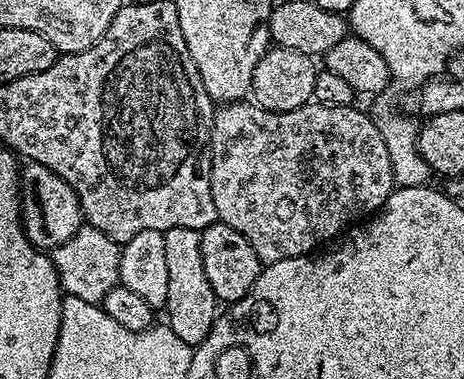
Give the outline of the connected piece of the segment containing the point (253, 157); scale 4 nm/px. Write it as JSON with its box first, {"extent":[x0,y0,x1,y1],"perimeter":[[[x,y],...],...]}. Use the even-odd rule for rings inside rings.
{"extent":[209,100,395,264],"perimeter":[[[252,100],[227,102],[216,107],[211,136],[209,137],[211,196],[215,200],[215,212],[220,221],[226,222],[231,228],[235,228],[235,232],[239,232],[239,236],[244,236],[248,240],[251,248],[255,248],[255,256],[259,256],[262,264],[312,255],[318,248],[332,243],[338,236],[344,235],[350,227],[360,223],[366,216],[380,211],[390,194],[393,193],[395,183],[393,169],[391,168],[391,156],[387,156],[387,144],[383,144],[383,136],[379,132],[377,122],[374,119],[369,119],[363,111],[357,109],[353,106],[323,108],[316,104],[310,104],[295,108],[291,112],[271,112],[263,109],[262,106],[257,105]]]}

